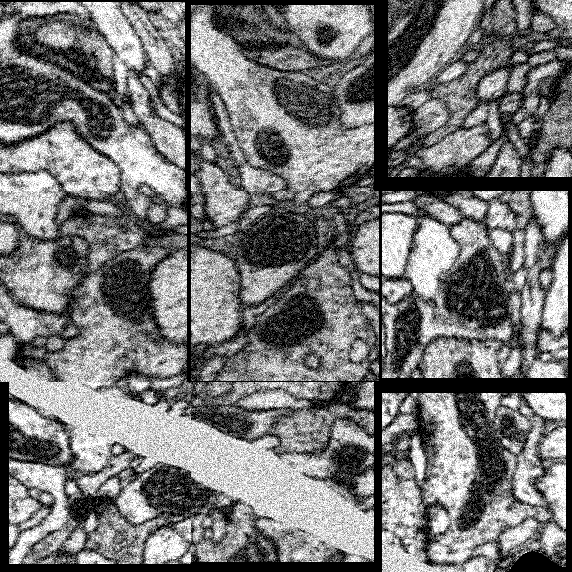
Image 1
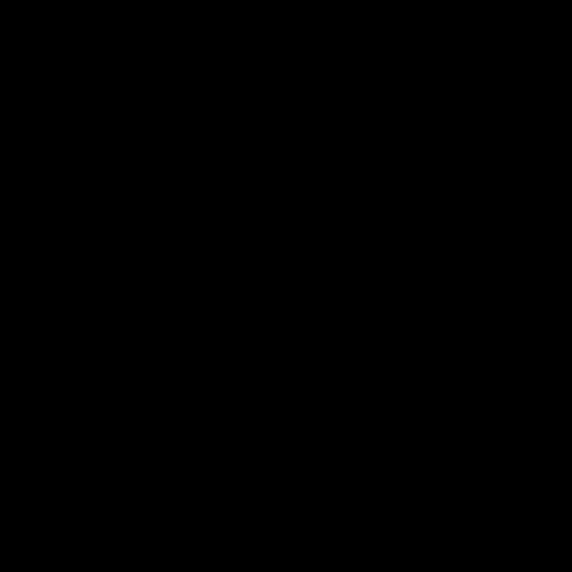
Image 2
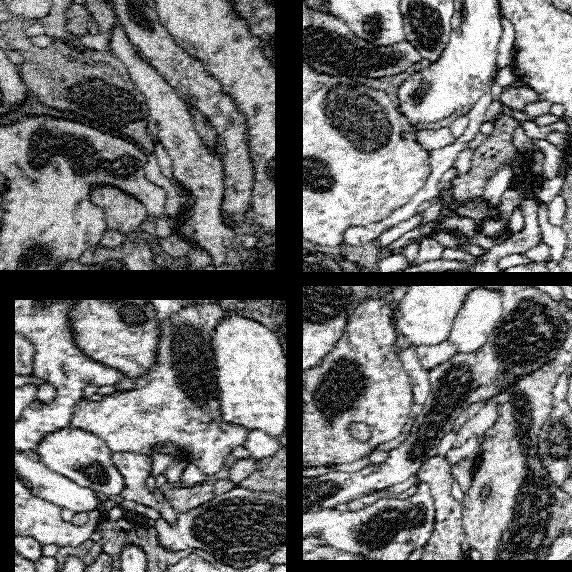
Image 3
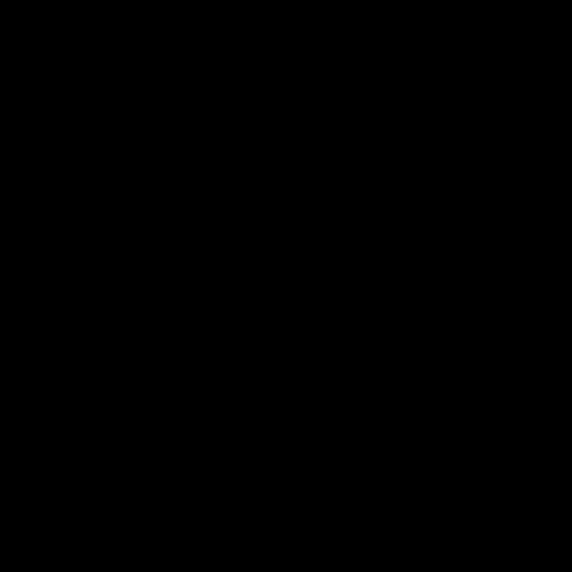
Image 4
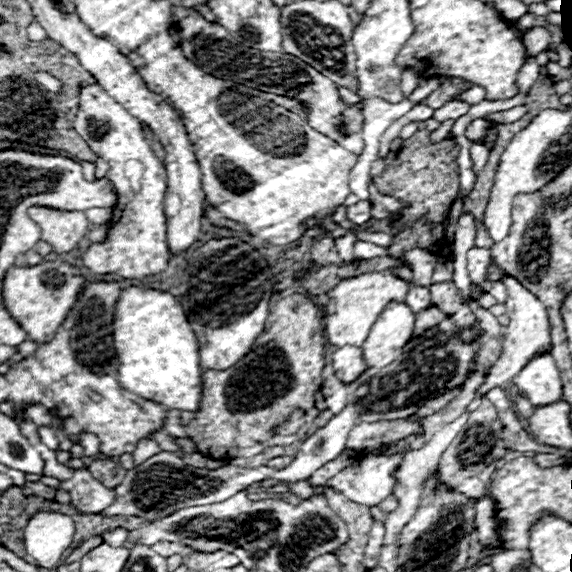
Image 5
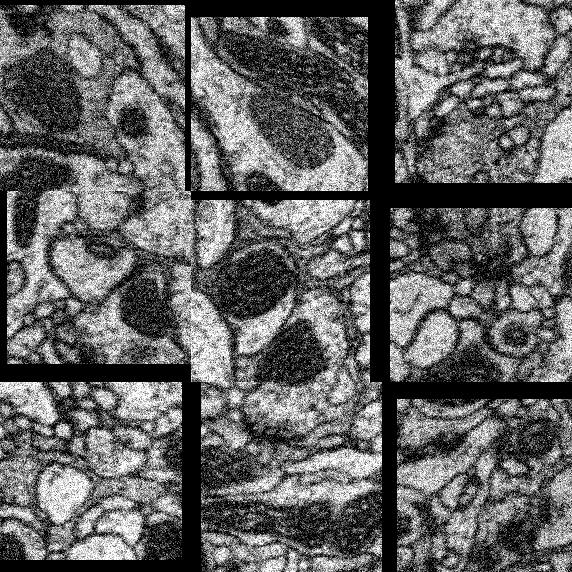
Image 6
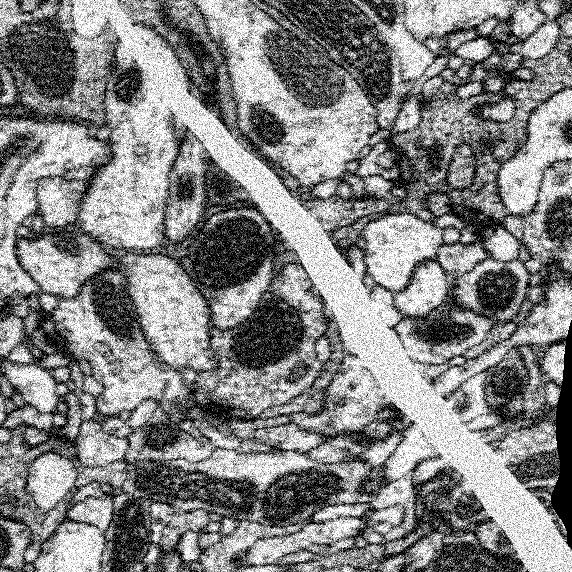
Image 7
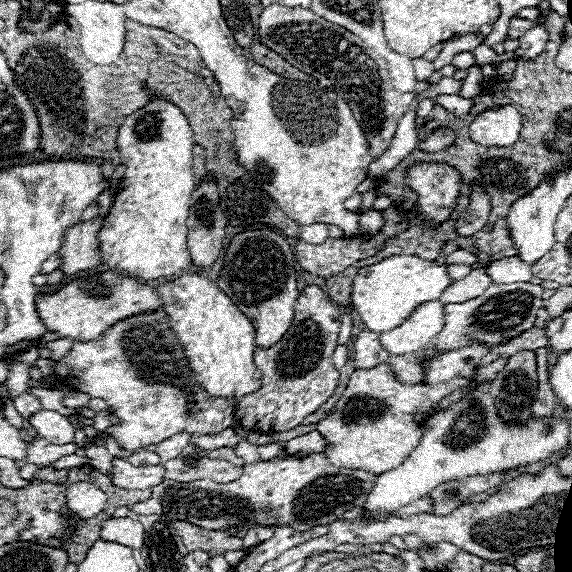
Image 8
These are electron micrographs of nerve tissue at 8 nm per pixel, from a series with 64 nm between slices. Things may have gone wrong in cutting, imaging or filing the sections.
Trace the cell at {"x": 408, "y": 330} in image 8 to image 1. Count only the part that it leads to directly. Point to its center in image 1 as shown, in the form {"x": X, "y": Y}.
{"x": 434, "y": 251}

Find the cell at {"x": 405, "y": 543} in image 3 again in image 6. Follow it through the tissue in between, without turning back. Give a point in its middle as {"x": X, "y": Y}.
{"x": 331, "y": 520}

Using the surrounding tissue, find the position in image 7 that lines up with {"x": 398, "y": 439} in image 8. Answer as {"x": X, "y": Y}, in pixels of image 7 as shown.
{"x": 379, "y": 435}

